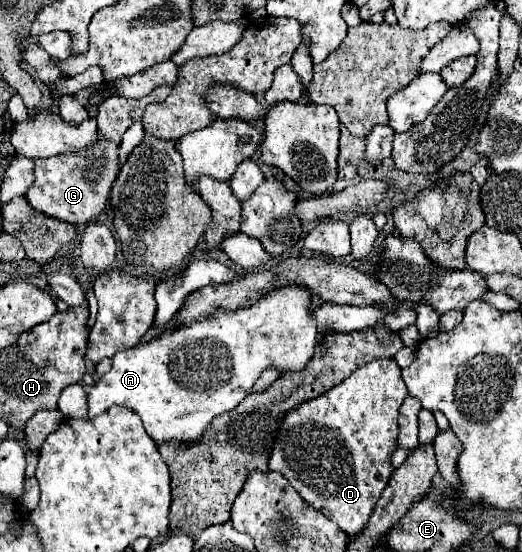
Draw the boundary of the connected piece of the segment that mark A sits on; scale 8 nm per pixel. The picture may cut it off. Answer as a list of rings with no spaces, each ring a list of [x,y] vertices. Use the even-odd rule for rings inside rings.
[[[295,284],[281,286],[271,290],[271,294],[263,296],[261,300],[257,300],[247,308],[235,312],[215,310],[207,318],[199,318],[191,324],[171,328],[171,332],[161,330],[149,342],[117,352],[111,358],[113,362],[111,370],[89,388],[87,418],[95,418],[103,410],[117,404],[137,412],[143,420],[147,434],[155,442],[197,440],[217,414],[229,412],[251,392],[251,386],[265,368],[273,366],[275,370],[285,374],[285,372],[299,372],[307,366],[307,362],[315,354],[317,336],[319,336],[313,318],[311,298],[313,298],[311,292],[303,286],[295,286]]]

